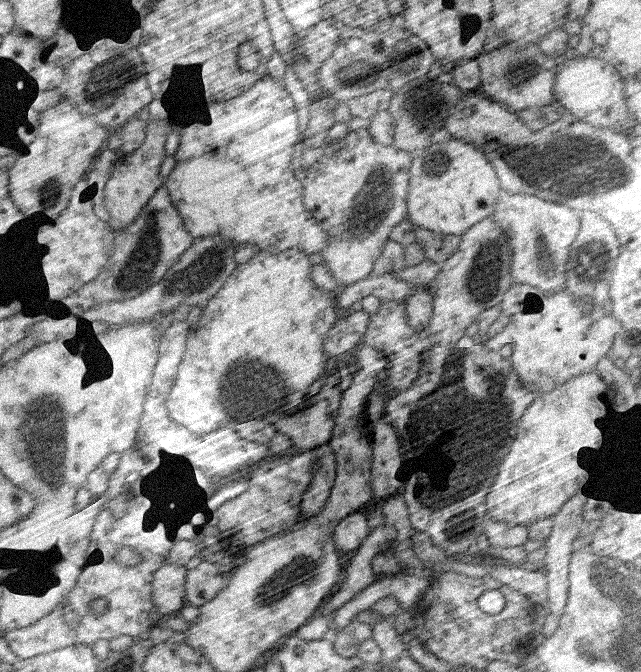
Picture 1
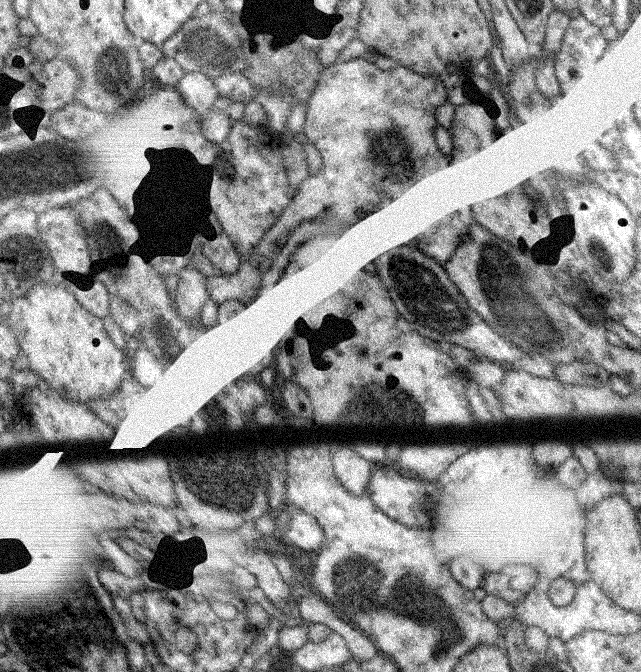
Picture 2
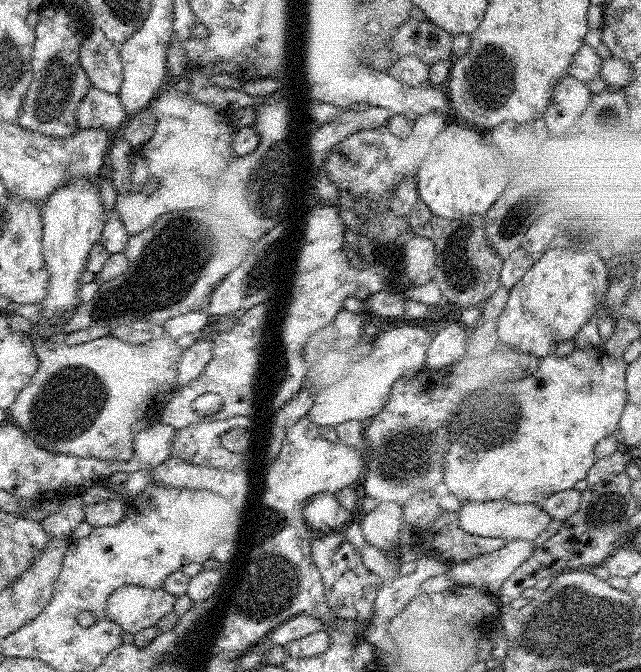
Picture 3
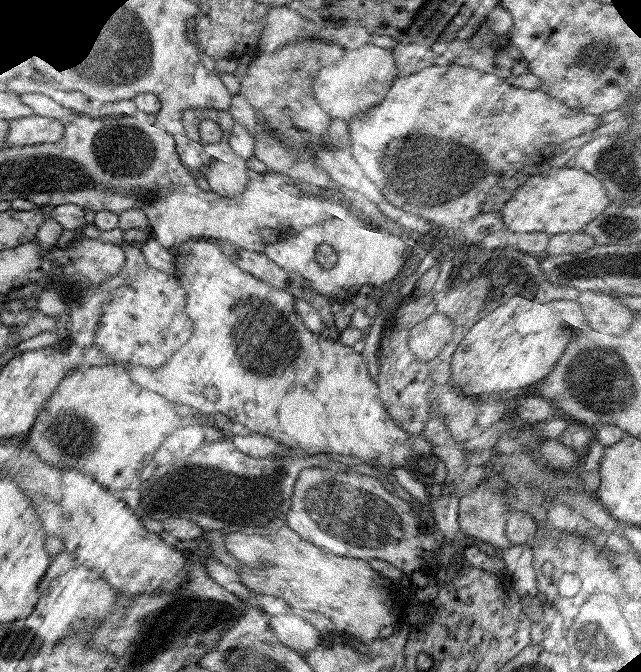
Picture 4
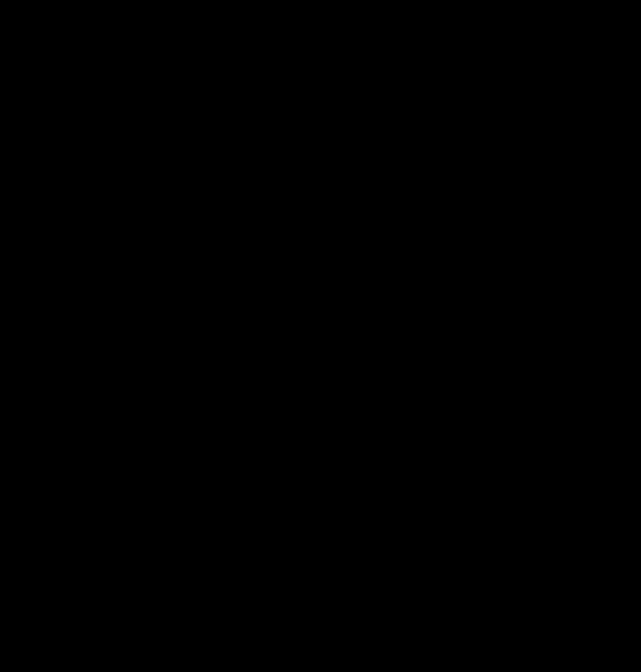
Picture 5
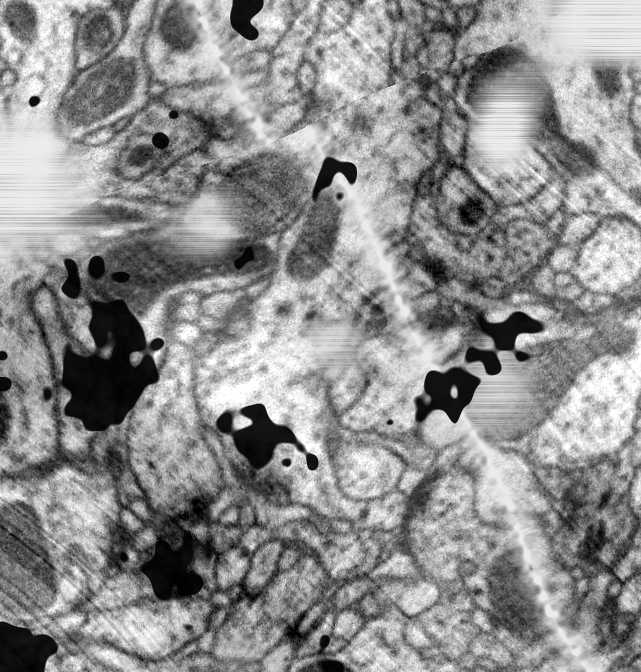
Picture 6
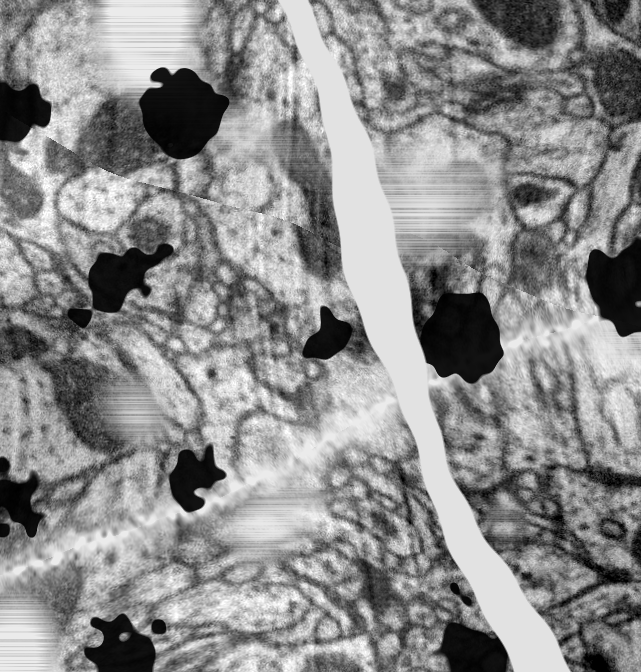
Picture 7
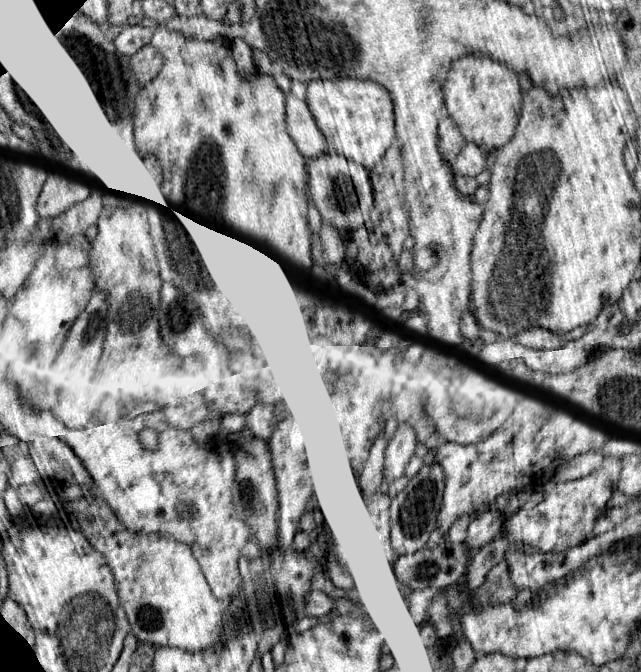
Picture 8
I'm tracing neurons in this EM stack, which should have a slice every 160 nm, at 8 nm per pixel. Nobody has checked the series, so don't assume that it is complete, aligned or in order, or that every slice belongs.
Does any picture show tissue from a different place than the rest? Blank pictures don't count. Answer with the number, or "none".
none

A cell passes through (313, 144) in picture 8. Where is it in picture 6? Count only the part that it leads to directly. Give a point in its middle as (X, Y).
(454, 129)

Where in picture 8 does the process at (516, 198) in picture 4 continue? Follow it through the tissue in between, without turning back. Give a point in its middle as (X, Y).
(486, 98)

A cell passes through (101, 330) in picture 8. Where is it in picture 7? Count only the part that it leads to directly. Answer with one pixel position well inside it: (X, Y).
(540, 203)

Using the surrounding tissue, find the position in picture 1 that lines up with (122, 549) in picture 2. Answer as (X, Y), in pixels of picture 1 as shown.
(544, 557)

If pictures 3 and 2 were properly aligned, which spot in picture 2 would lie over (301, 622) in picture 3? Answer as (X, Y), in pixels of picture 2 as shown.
(329, 625)

